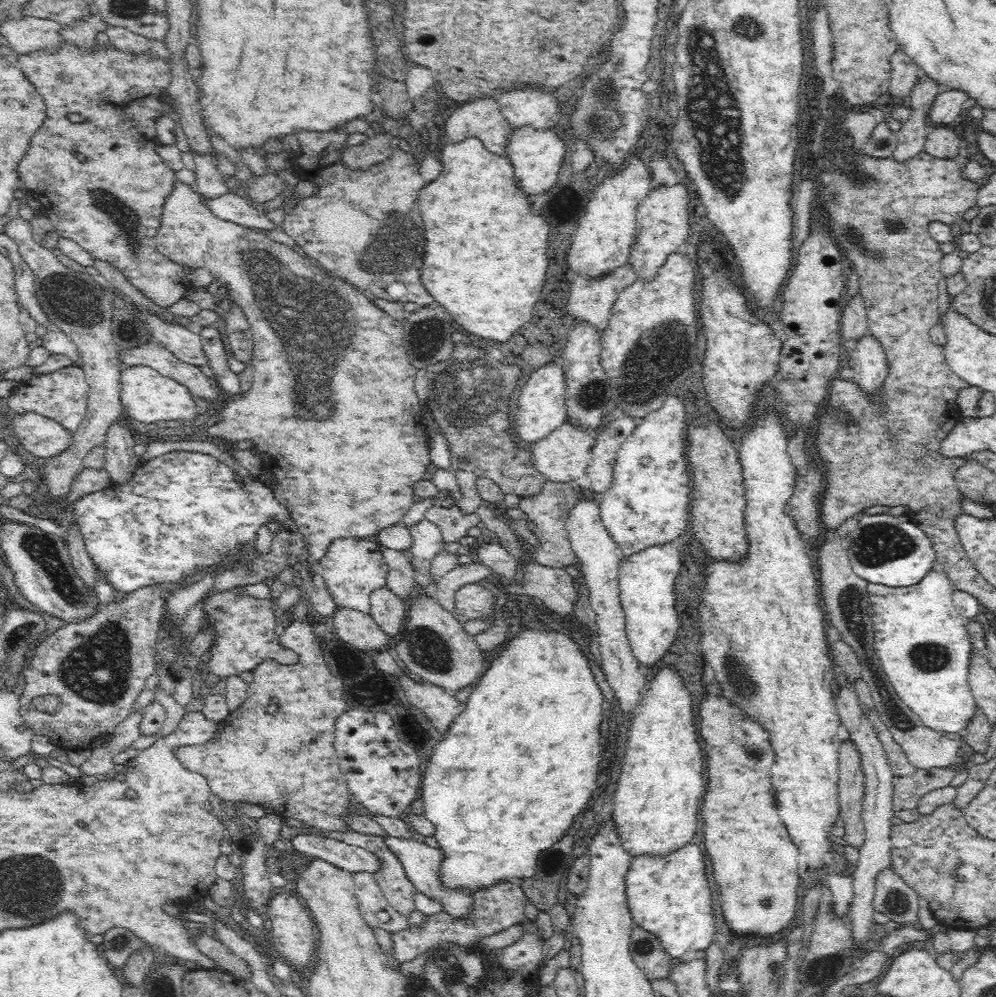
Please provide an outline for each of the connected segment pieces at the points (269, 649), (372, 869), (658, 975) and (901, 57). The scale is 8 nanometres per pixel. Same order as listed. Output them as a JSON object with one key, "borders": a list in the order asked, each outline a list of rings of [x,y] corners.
{"borders":[[[[234,586],[222,592],[208,591],[204,598],[200,599],[200,604],[204,610],[202,629],[214,632],[212,646],[209,649],[212,654],[212,659],[208,663],[210,673],[222,676],[239,675],[246,670],[252,670],[268,658],[284,664],[296,664],[296,652],[285,648],[274,630],[276,614],[270,599],[244,594],[242,586]]],[[[300,832],[293,840],[294,848],[305,855],[321,858],[348,874],[366,872],[376,874],[382,868],[382,861],[376,853],[364,847],[313,833]]],[[[633,924],[629,946],[636,964],[649,980],[667,978],[673,958],[660,942],[658,935],[640,925]]],[[[902,52],[892,54],[890,58],[892,70],[890,72],[888,97],[898,102],[906,102],[910,91],[925,74]]]]}

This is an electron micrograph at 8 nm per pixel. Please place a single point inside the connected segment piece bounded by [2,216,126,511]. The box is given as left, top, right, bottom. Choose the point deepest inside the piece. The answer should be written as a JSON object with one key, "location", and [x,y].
{"location":[77,306]}

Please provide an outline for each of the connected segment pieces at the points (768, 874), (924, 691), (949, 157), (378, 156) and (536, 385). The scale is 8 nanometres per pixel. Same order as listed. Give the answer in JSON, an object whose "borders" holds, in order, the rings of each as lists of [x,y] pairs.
{"borders":[[[[712,694],[700,706],[700,736],[704,742],[706,754],[706,768],[708,768],[708,782],[706,794],[700,806],[702,818],[702,834],[704,834],[704,848],[712,864],[712,876],[718,884],[718,902],[724,916],[725,924],[732,932],[738,934],[752,934],[752,936],[772,936],[772,934],[788,933],[790,921],[796,914],[796,888],[798,888],[798,864],[796,864],[796,846],[788,834],[784,834],[784,826],[776,818],[776,810],[772,810],[772,786],[768,780],[770,766],[774,762],[772,748],[764,738],[764,730],[752,726],[746,718],[740,718],[724,698]]],[[[930,571],[919,583],[905,587],[891,587],[880,583],[866,583],[869,607],[874,610],[873,644],[882,668],[895,689],[896,695],[917,714],[924,726],[938,732],[959,732],[977,712],[968,684],[969,663],[973,650],[967,624],[971,622],[953,605],[949,578],[942,572]]],[[[936,126],[927,134],[923,152],[952,163],[962,149],[961,140],[954,131],[946,126]]],[[[376,133],[375,137],[368,138],[360,145],[344,148],[340,160],[350,170],[366,170],[372,164],[390,158],[390,139],[386,133]]],[[[556,361],[548,362],[534,372],[520,390],[518,403],[518,416],[516,416],[516,432],[520,434],[520,443],[530,445],[542,440],[545,434],[554,430],[567,418],[567,388],[562,367]]]]}

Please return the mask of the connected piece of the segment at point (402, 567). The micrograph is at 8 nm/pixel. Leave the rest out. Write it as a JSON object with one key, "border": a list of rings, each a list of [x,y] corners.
{"border":[[[381,546],[382,556],[388,564],[386,586],[398,598],[403,599],[416,595],[415,571],[409,560],[399,551]]]}

